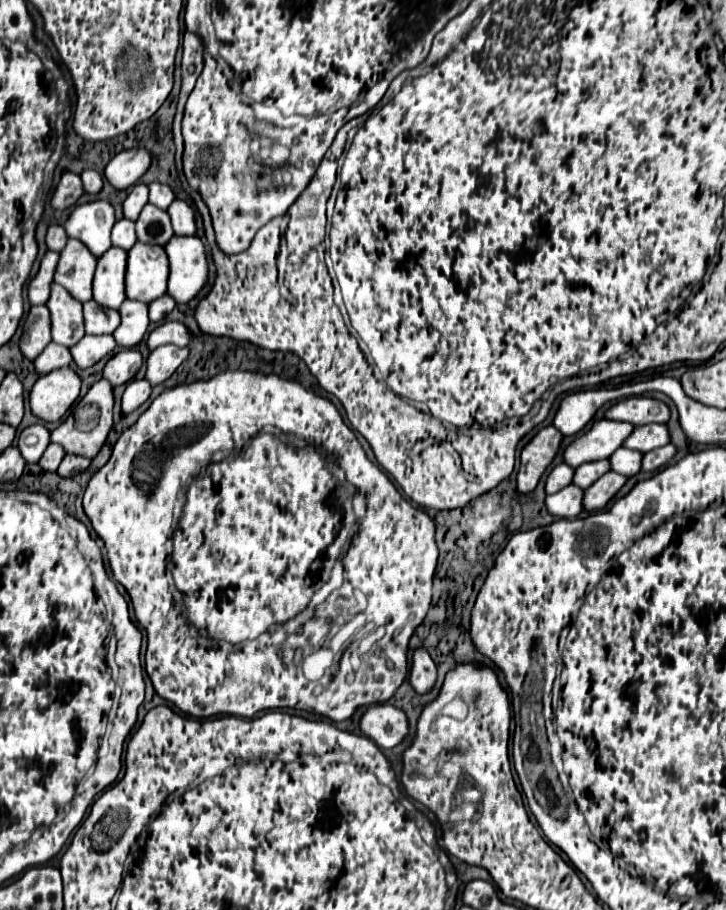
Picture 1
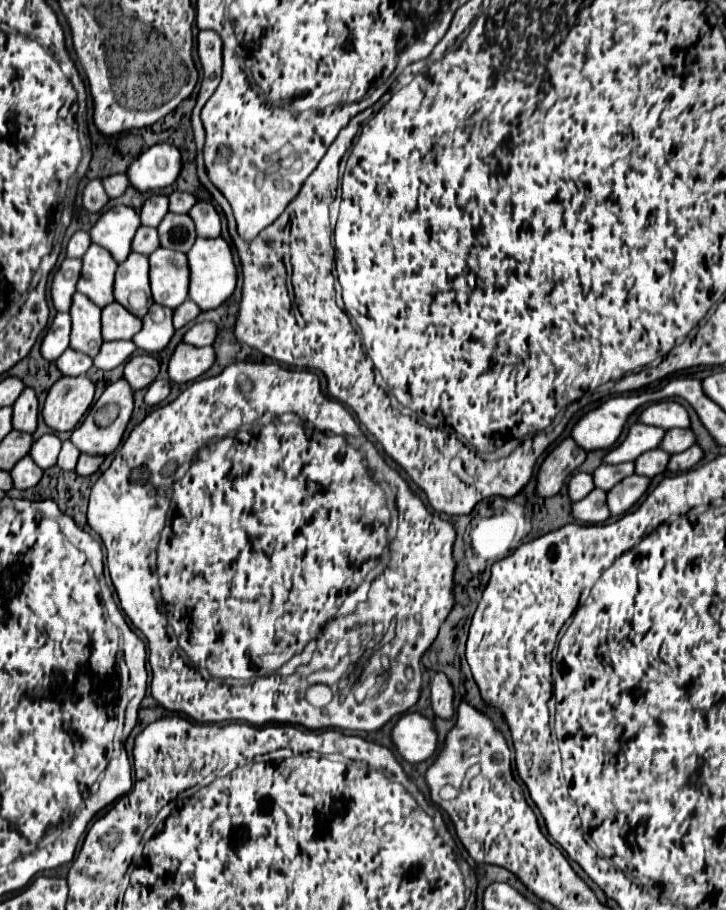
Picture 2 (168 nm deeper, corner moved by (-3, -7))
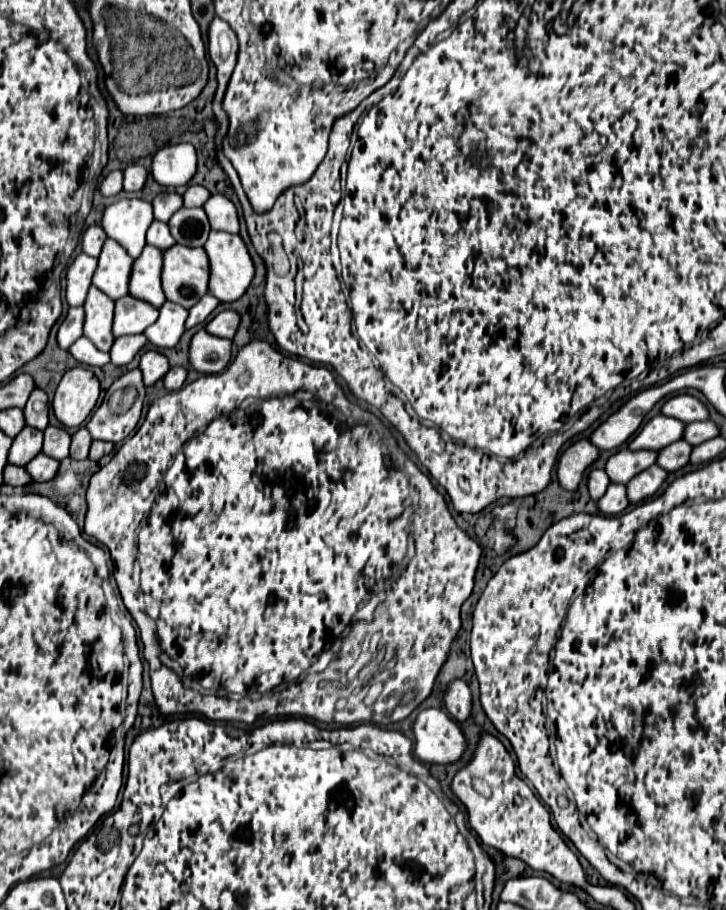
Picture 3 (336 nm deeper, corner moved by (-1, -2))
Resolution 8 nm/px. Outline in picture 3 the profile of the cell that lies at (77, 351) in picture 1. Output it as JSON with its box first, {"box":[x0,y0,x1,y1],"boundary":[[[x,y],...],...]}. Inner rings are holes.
{"box":[110,335,146,367],"boundary":[[[126,335],[114,339],[114,345],[110,349],[110,363],[116,367],[128,365],[144,345],[146,345],[144,335]]]}

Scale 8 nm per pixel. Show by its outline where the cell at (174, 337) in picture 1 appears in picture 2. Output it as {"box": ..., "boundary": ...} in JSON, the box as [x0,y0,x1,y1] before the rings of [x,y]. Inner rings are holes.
{"box":[184,322,218,346],"boundary":[[[200,322],[200,324],[194,324],[186,336],[184,336],[184,342],[192,344],[192,346],[210,346],[214,344],[216,340],[216,332],[218,332],[218,326],[214,322]]]}

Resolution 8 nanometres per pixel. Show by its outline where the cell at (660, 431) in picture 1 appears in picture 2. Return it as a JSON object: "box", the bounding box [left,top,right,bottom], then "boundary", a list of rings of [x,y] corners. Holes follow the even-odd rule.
{"box":[660,428,696,454],"boundary":[[[672,428],[666,432],[664,444],[660,444],[660,448],[670,454],[676,454],[676,452],[684,452],[694,444],[696,444],[696,436],[690,428]]]}

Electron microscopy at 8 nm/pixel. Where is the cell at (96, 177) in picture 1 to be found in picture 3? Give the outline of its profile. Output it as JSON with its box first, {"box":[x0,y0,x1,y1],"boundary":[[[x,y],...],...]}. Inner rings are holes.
{"box":[124,165,148,191],"boundary":[[[130,165],[124,169],[124,191],[140,191],[148,177],[148,169],[140,165]]]}

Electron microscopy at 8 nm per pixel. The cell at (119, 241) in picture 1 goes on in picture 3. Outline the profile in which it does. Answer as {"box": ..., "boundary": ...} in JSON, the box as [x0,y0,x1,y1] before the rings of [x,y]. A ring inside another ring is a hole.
{"box":[146,221,174,251],"boundary":[[[152,221],[152,225],[146,231],[146,243],[154,245],[154,247],[160,247],[162,251],[168,249],[168,247],[172,247],[174,239],[170,237],[168,225],[162,223],[162,221]]]}

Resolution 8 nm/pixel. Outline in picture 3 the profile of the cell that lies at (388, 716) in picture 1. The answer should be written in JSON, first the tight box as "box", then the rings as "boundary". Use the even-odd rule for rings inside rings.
{"box":[414,709,466,763],"boundary":[[[424,709],[414,725],[414,755],[422,763],[452,763],[458,761],[466,739],[458,725],[442,709]]]}

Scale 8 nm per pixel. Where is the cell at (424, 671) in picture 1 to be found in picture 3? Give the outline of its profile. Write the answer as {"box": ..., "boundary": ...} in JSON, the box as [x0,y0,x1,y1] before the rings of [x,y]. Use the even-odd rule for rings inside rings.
{"box":[444,679,470,721],"boundary":[[[454,679],[448,683],[444,691],[444,705],[456,721],[464,721],[470,715],[470,697],[470,689],[464,681]]]}

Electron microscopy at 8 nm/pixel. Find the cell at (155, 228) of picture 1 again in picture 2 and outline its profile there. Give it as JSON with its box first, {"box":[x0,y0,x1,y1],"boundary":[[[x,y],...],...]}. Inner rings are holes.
{"box":[158,212,198,252],"boundary":[[[168,212],[168,216],[158,226],[158,232],[160,232],[162,248],[170,248],[178,252],[188,252],[198,238],[194,220],[188,214]]]}

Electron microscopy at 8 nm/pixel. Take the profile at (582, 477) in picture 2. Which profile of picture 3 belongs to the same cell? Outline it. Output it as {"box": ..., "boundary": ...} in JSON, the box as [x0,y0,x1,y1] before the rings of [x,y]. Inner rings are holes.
{"box":[586,469,610,501],"boundary":[[[592,469],[592,471],[588,473],[588,481],[586,481],[586,487],[588,487],[590,497],[592,497],[594,501],[600,499],[600,497],[604,495],[608,483],[610,483],[610,479],[608,479],[608,475],[606,475],[602,469]]]}

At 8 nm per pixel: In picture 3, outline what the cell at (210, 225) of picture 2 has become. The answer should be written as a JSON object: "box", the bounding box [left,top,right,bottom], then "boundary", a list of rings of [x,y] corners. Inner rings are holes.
{"box":[204,195,238,233],"boundary":[[[212,195],[204,203],[204,211],[210,219],[210,227],[214,231],[226,231],[226,233],[238,233],[238,215],[232,201],[228,201],[224,195]]]}

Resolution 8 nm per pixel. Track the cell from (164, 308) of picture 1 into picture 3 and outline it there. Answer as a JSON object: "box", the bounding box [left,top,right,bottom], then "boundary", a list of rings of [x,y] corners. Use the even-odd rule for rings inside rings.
{"box":[186,293,218,329],"boundary":[[[210,293],[208,295],[204,295],[194,307],[190,307],[188,309],[188,317],[186,317],[186,329],[190,329],[190,327],[194,327],[194,325],[198,325],[198,323],[204,323],[208,317],[210,317],[210,313],[218,307],[218,299],[216,297],[212,297]]]}

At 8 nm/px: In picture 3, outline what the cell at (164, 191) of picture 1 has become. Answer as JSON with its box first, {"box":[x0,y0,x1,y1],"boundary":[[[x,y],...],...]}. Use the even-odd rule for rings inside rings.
{"box":[182,185,210,207],"boundary":[[[190,185],[186,187],[182,197],[184,197],[184,207],[202,207],[204,201],[210,197],[210,193],[200,185]]]}

